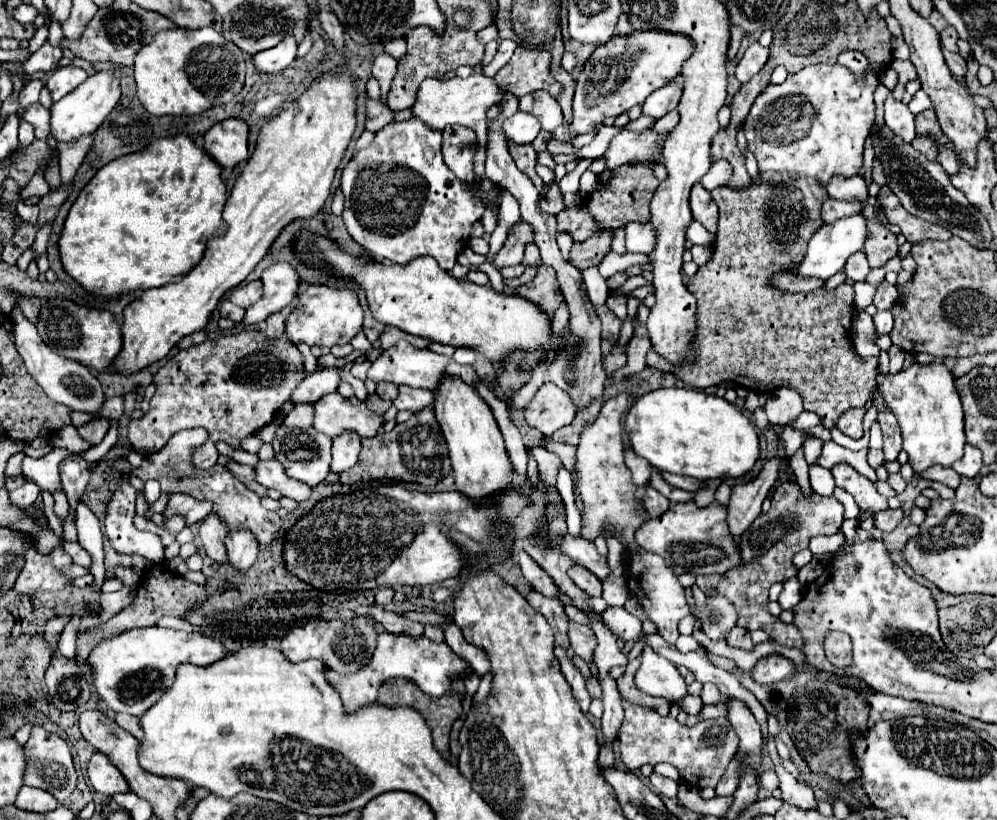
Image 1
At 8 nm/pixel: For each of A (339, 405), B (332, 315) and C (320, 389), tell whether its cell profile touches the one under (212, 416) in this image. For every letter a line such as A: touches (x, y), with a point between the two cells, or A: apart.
A: apart
B: touches (289, 340)
C: touches (295, 388)

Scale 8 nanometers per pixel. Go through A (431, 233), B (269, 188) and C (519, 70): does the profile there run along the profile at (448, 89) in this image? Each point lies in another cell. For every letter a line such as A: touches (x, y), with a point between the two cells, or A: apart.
A: touches (425, 124)
B: apart
C: touches (496, 83)

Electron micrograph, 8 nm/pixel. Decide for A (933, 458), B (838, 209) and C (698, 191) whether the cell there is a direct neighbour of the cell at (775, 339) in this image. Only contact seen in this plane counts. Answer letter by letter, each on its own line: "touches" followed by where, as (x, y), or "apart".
A: touches (875, 378)
B: touches (820, 211)
C: touches (717, 210)

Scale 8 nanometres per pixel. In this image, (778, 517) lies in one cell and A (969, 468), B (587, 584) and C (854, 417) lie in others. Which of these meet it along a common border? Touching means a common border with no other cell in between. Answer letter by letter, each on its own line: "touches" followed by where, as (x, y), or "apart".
A: apart
B: apart
C: apart

